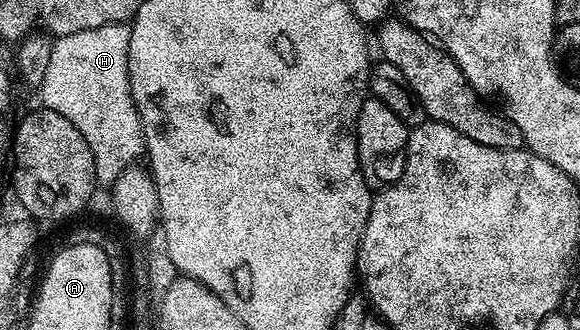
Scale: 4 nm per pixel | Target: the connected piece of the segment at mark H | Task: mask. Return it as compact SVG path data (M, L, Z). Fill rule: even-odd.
M130 25L102 26L89 28L83 32L73 32L64 38L55 38L51 42L49 64L45 68L42 105L53 112L61 112L81 136L85 136L85 144L89 144L89 152L93 152L95 165L95 181L100 187L110 187L112 182L131 166L136 165L144 157L143 125L135 107L129 84L129 36Z

